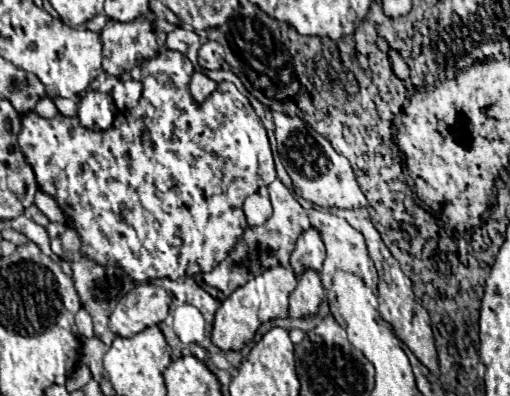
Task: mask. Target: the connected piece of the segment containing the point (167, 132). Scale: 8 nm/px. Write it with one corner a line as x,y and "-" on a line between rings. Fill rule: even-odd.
162,50
156,58
152,60
144,60
140,64
142,68
142,98
138,102
136,108
120,112
114,118
112,128
108,130
88,130
84,126
80,126
78,118
68,118
62,114
56,114
54,118
40,118
34,112
28,112
22,116
22,132
18,136
20,146
24,150
24,156
28,160
28,164
32,166
34,174
36,174
36,182
40,186
42,192
50,194
60,208
64,210
64,214
68,216
68,222
76,228
76,232
82,238
82,254
88,256
90,260
98,262
98,264
110,264
110,266
120,266
134,282
148,282
154,278
170,278
170,280
178,280
184,276
194,276
200,272
210,272
212,268
216,268
216,264
220,264
220,260
224,260
228,256
228,252
236,246
236,240
244,234
244,228
248,228
246,216
244,216
244,200
258,192
260,188
266,188
268,184
272,184
272,180
276,180
276,170
274,170
274,160
272,160
272,148
266,136
266,128
262,126
258,114
254,112
250,100
232,84
232,82
220,82
216,92
212,92
202,104
198,104
188,90
190,84
190,76
192,76
192,62
174,50

